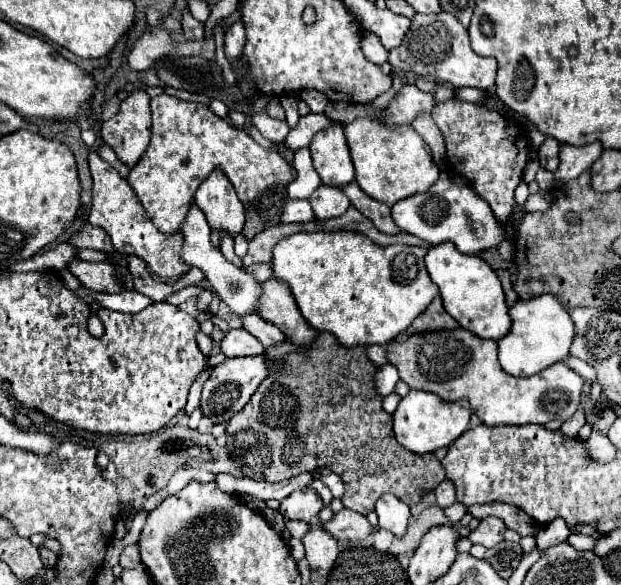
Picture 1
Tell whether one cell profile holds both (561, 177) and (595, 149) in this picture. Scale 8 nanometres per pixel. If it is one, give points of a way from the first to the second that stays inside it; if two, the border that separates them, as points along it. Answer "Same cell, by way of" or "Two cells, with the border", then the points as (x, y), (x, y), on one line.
Same cell, by way of (566, 176)

